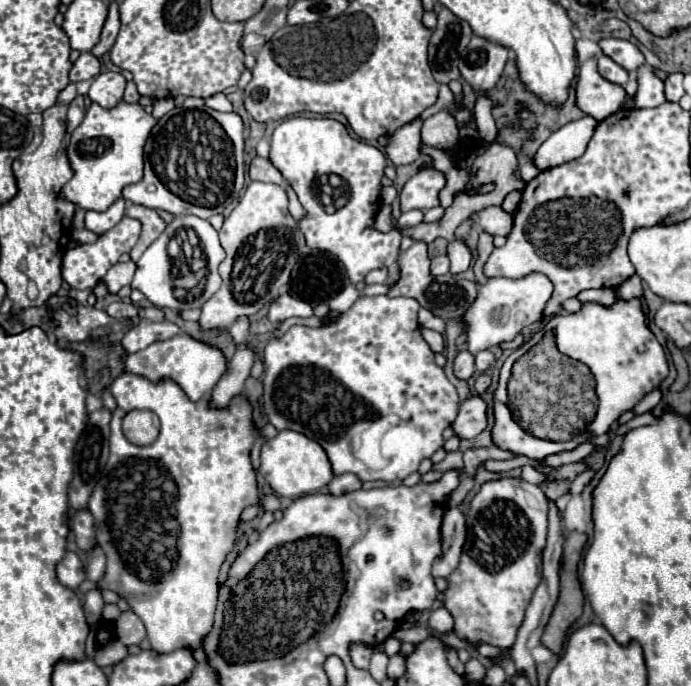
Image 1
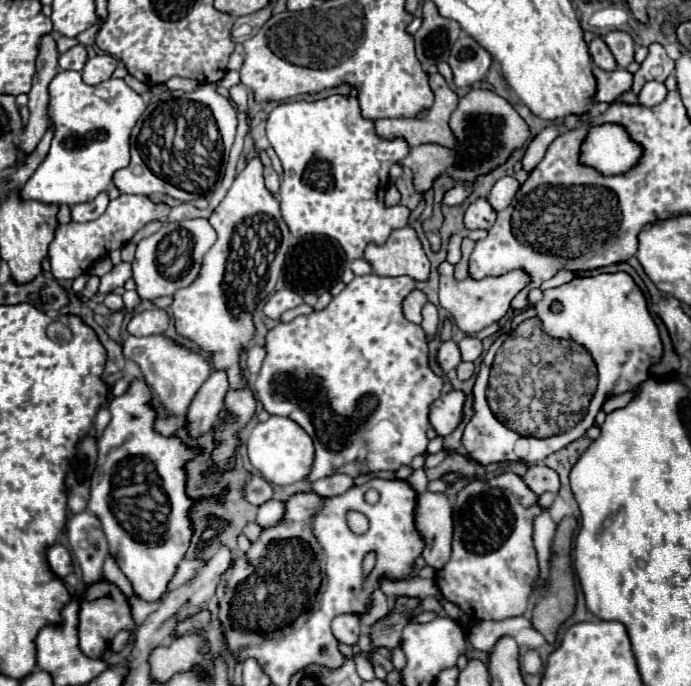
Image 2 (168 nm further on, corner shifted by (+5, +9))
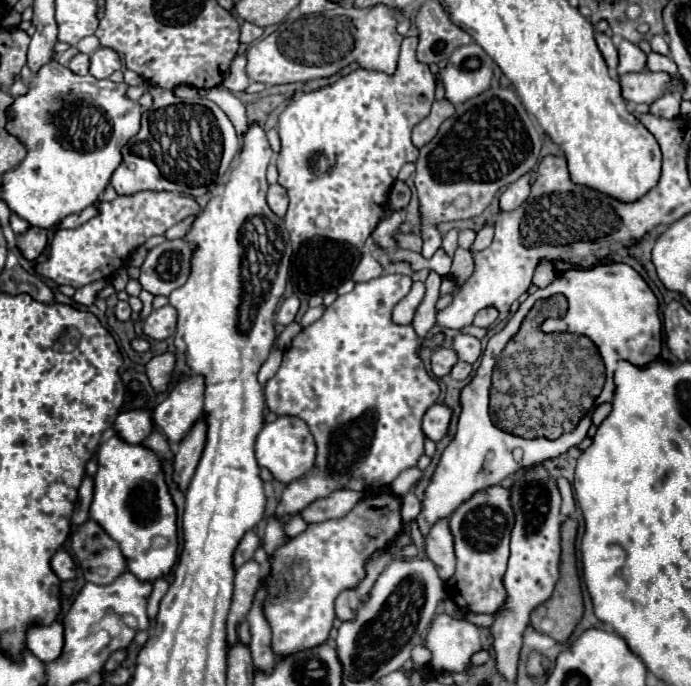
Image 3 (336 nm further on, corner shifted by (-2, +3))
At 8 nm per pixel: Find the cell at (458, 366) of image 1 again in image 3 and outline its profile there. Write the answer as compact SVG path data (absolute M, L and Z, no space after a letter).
M440 347L432 353L432 373L436 377L444 377L450 373L452 365L458 361L456 353L452 349L446 349L446 347Z

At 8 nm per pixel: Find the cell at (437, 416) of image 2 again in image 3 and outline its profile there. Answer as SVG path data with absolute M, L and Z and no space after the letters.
M432 405L426 413L424 413L424 419L422 419L422 431L428 439L432 439L434 443L440 441L446 431L448 431L448 425L450 425L450 409L446 405Z

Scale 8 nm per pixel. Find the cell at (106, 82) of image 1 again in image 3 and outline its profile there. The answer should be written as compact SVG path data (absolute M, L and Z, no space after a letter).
M98 47L90 55L90 75L94 75L96 79L106 79L120 67L122 67L120 55L110 47Z

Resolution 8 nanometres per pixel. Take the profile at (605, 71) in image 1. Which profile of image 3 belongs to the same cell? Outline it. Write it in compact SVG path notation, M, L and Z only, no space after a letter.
M596 33L596 43L598 43L598 49L600 49L600 53L602 53L608 69L614 73L614 69L618 65L618 51L616 51L612 39L606 33Z

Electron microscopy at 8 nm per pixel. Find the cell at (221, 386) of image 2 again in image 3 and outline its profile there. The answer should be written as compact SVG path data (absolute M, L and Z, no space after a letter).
M200 419L192 427L192 431L182 439L180 451L176 451L176 457L174 457L172 479L174 479L174 483L178 485L180 491L186 491L186 487L188 487L196 467L198 467L204 443L206 443L206 423Z

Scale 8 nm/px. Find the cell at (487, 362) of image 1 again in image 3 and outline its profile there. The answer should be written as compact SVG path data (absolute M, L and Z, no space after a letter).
M456 335L454 341L452 341L452 349L456 351L458 359L460 361L466 361L466 363L474 363L480 353L482 353L482 347L480 347L480 341L472 335Z

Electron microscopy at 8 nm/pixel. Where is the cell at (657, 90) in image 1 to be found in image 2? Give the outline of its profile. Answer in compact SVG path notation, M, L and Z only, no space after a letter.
M647 81L643 85L643 89L639 91L639 103L645 105L645 107L653 107L657 103L661 103L667 95L667 87L665 83L659 83L659 81Z

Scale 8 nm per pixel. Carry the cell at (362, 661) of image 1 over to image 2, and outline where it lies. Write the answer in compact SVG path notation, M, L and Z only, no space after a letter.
M339 615L339 617L335 617L333 619L333 635L341 643L345 643L349 647L357 645L359 635L361 635L361 621L359 621L359 617L357 615Z

